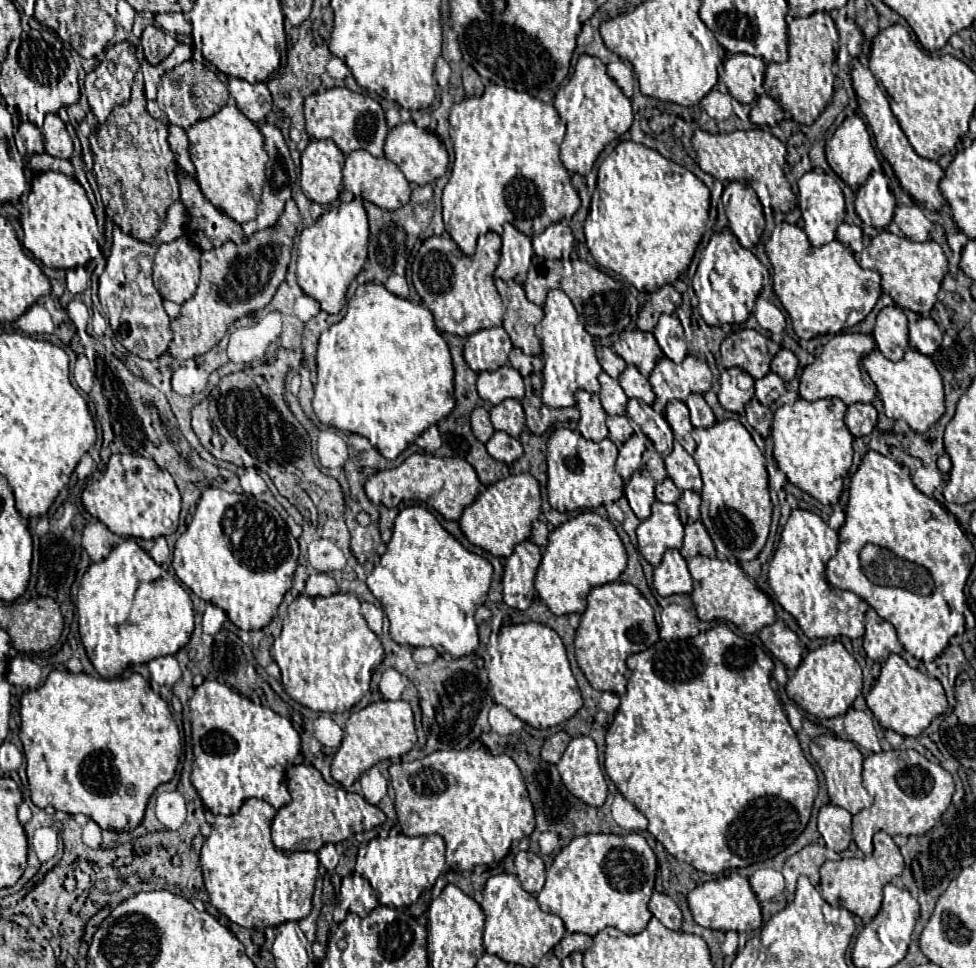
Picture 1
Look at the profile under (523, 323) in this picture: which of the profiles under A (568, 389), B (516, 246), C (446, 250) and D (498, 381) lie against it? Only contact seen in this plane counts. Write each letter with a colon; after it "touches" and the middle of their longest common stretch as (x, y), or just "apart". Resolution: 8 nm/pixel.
A: touches (538, 332)
B: touches (508, 280)
C: touches (501, 300)
D: apart

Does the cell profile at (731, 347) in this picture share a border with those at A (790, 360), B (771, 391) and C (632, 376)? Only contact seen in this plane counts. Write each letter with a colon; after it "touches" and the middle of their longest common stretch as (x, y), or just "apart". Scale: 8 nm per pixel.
A: touches (772, 359)
B: touches (762, 376)
C: apart

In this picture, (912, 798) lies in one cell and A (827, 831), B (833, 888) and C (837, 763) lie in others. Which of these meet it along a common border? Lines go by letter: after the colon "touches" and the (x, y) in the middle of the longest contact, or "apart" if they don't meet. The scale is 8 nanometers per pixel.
A: touches (851, 829)
B: touches (873, 840)
C: touches (865, 789)

